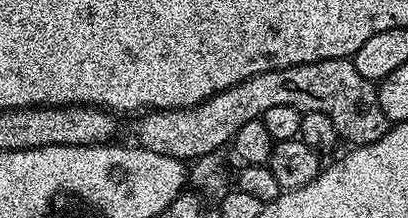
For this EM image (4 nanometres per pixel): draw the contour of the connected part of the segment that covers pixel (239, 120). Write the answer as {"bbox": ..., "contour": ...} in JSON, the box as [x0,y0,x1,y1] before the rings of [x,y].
{"bbox":[136,57,388,163],"contour":[[[337,57],[283,69],[269,69],[212,95],[207,101],[187,105],[184,109],[143,112],[137,118],[136,141],[141,148],[190,163],[209,153],[219,152],[223,148],[221,145],[229,146],[236,131],[240,131],[244,123],[259,120],[268,107],[296,107],[303,114],[320,111],[320,115],[328,115],[328,119],[332,119],[332,127],[336,127],[339,138],[343,142],[351,141],[349,144],[354,147],[379,141],[388,128],[375,82],[364,79],[364,75],[356,71],[353,60]]]}

